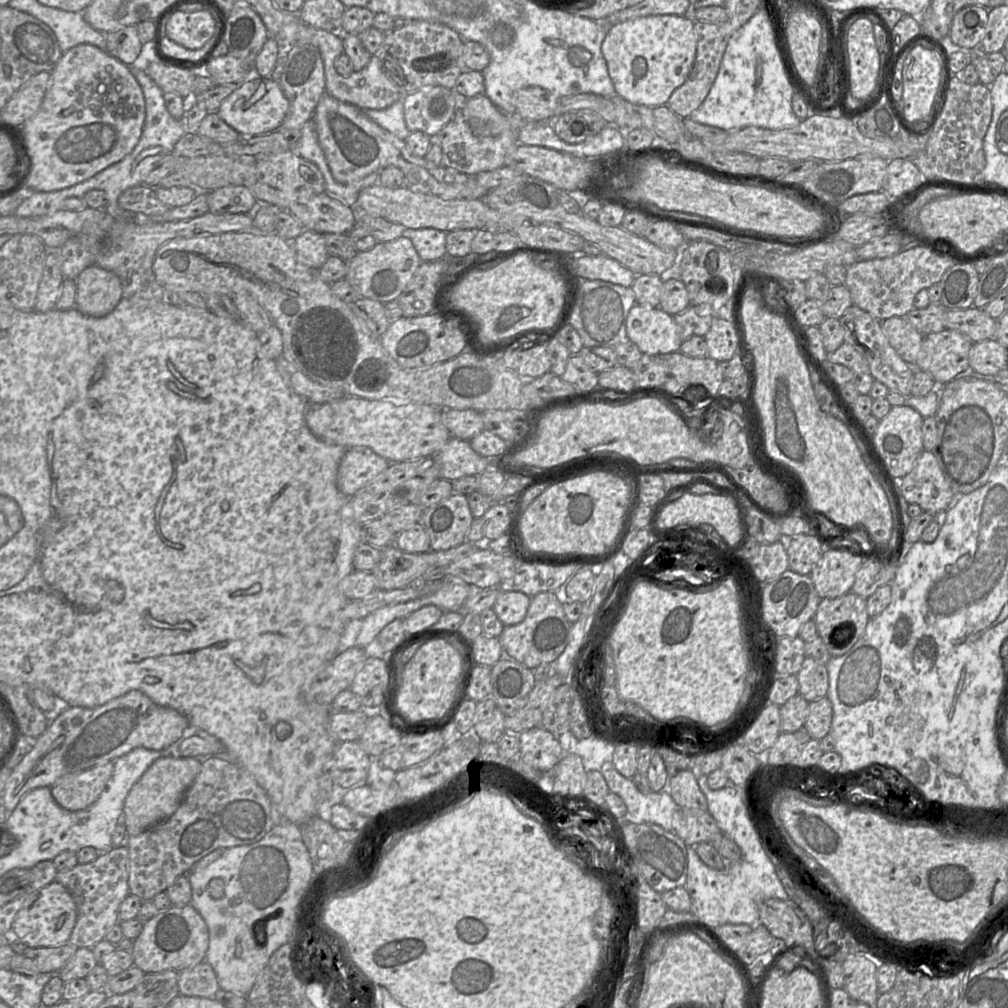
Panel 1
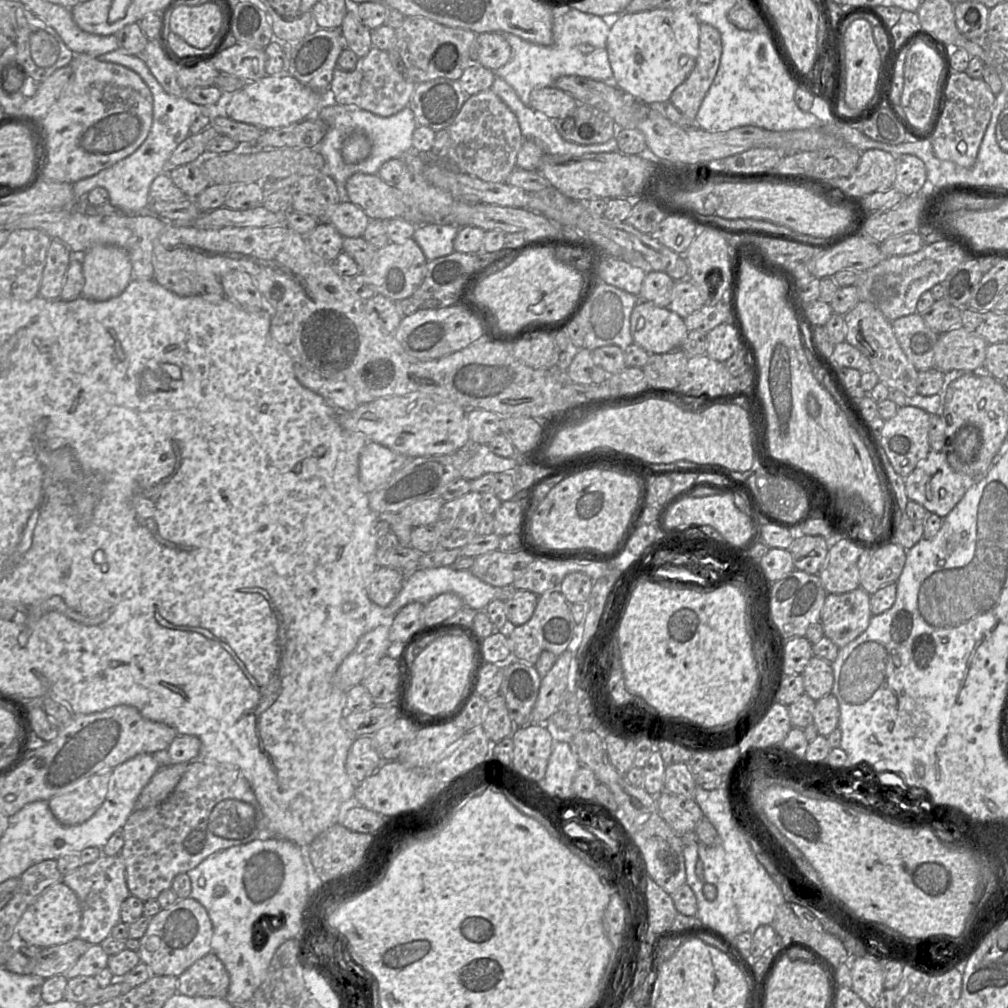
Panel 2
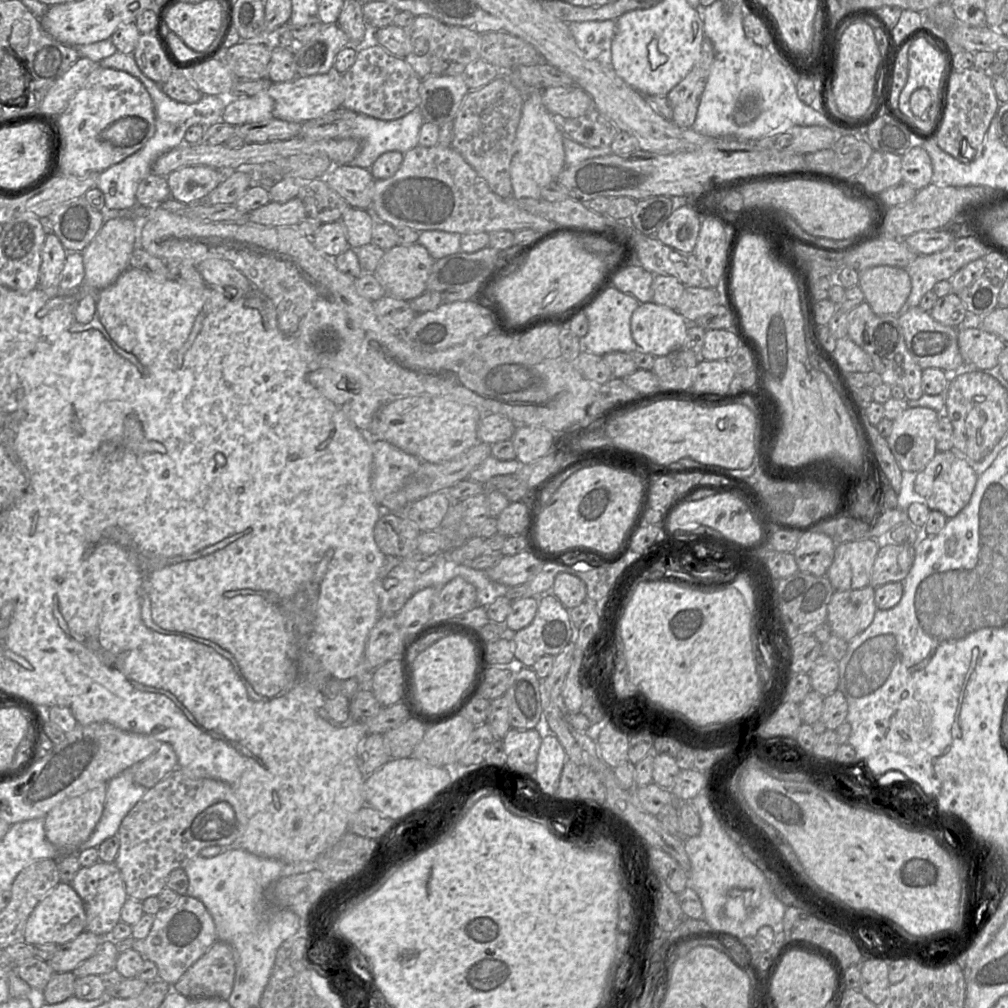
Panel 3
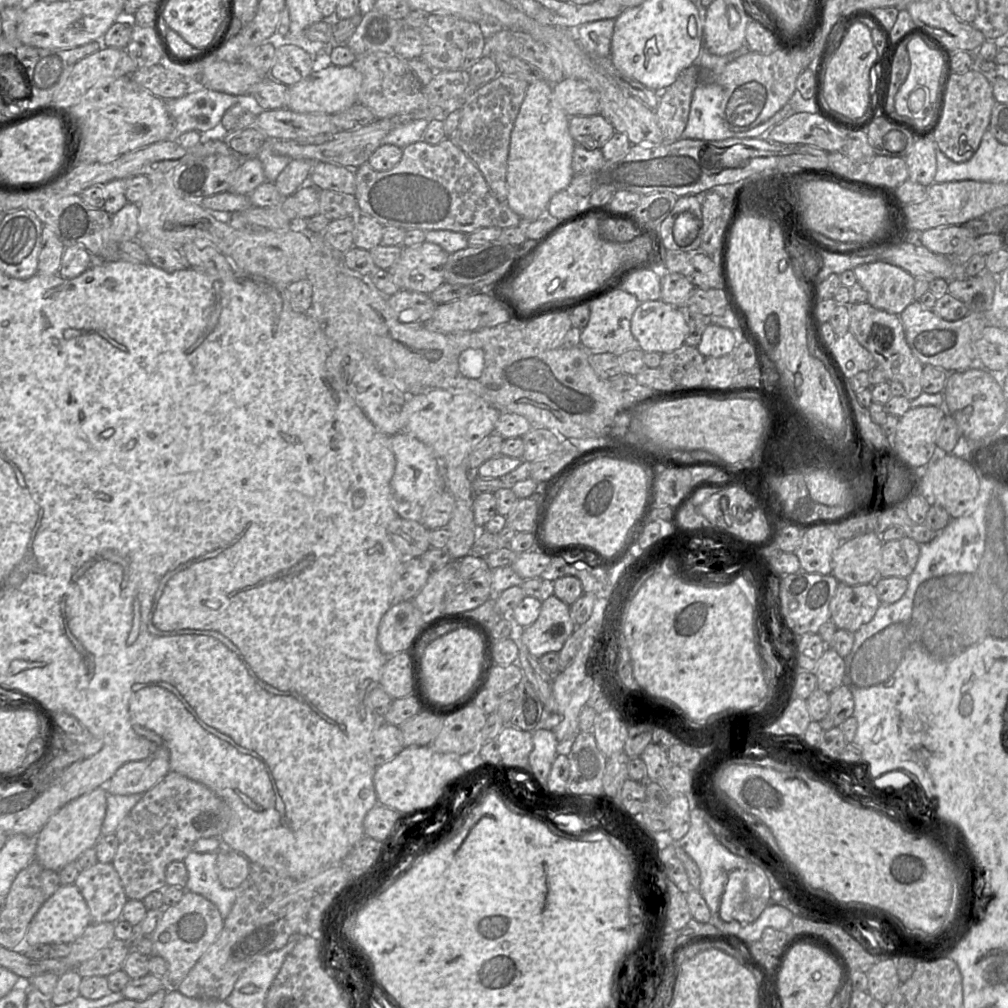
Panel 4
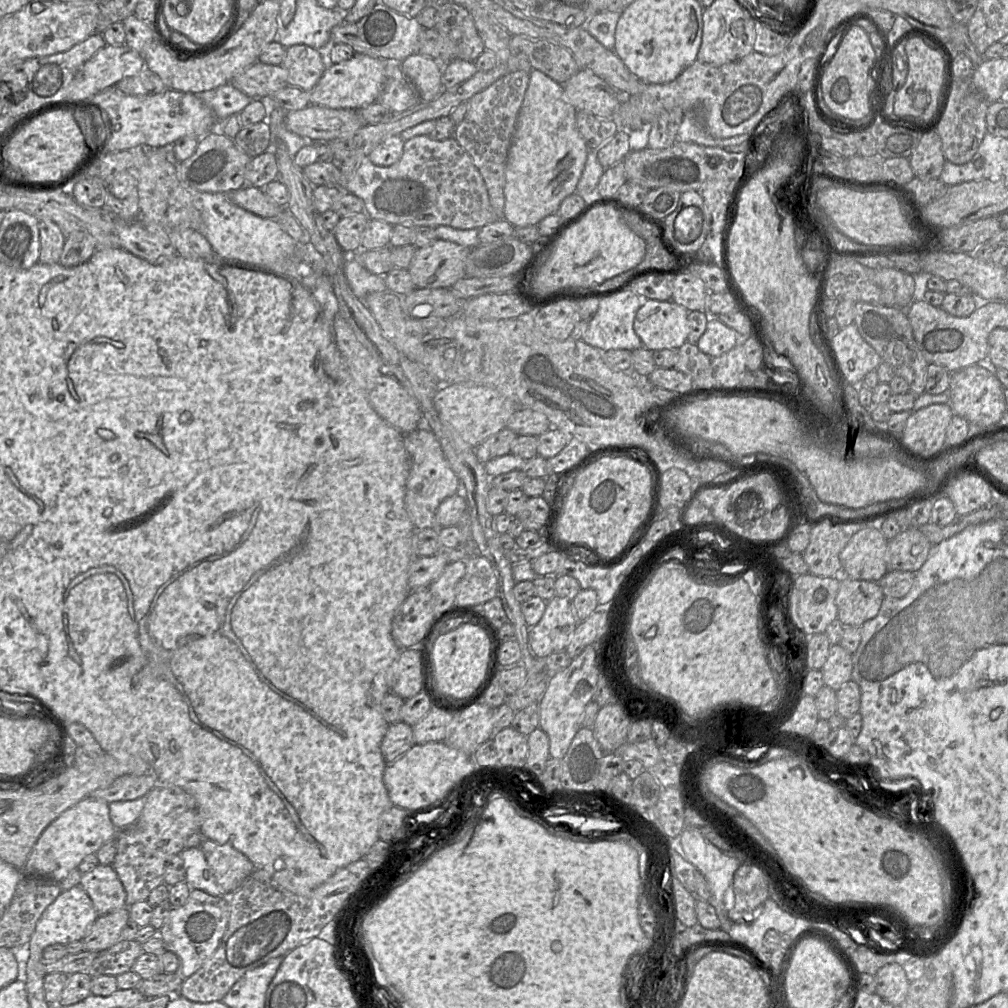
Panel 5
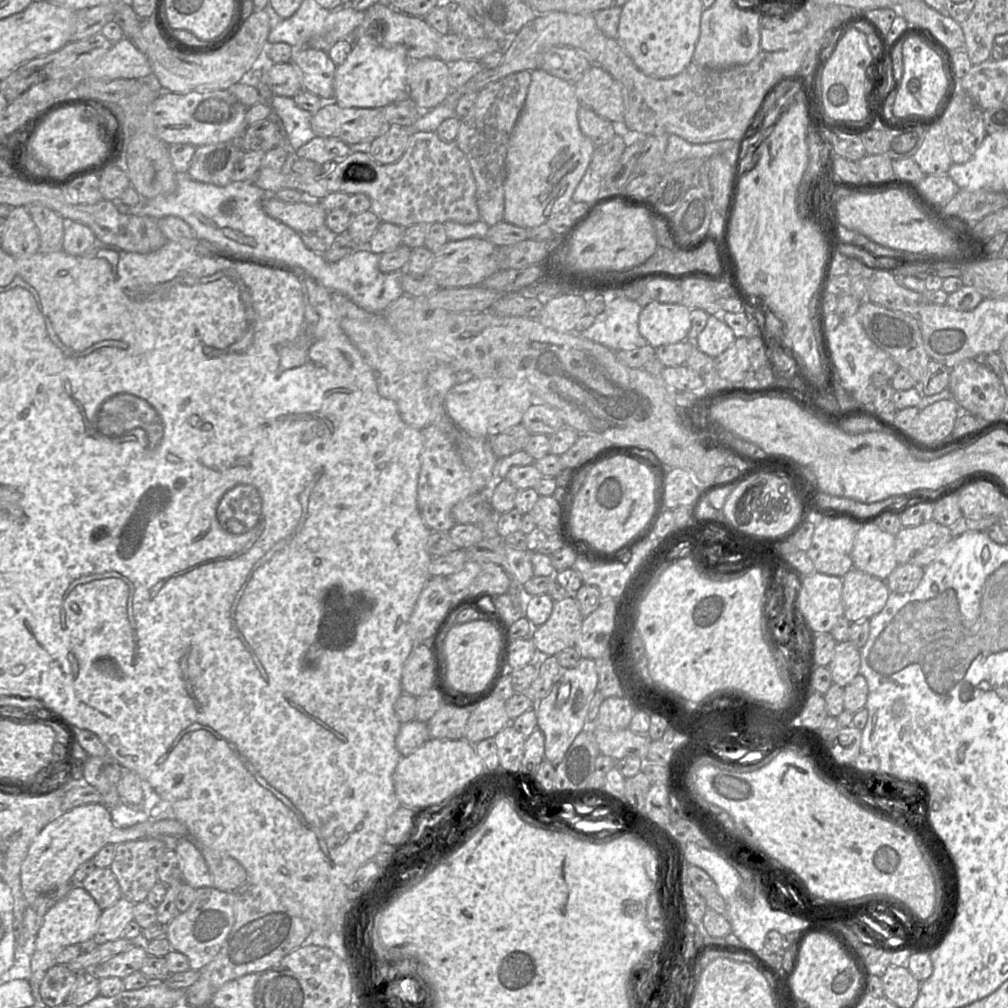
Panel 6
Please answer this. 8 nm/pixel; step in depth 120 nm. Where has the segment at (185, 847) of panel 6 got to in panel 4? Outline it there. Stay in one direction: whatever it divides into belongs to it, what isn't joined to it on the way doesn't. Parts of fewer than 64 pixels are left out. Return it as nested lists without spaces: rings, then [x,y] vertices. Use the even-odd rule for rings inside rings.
[[[192,851],[184,859],[188,871],[186,891],[194,892],[211,901],[225,919],[230,913],[242,886],[227,889],[221,884],[216,871],[217,852]]]

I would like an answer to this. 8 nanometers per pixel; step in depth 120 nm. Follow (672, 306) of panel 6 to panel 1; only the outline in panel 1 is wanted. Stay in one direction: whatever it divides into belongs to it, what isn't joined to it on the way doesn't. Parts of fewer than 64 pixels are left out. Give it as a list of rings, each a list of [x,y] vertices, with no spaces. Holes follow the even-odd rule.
[[[635,304],[626,320],[627,337],[643,354],[667,355],[680,351],[681,329],[659,306]]]

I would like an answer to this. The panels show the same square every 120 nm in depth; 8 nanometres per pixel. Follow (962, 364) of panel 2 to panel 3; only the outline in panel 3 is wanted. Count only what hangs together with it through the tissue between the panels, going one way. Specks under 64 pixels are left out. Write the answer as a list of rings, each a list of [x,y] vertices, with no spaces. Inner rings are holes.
[[[961,327],[958,345],[965,363],[979,370],[996,370],[999,355],[1006,343],[997,335],[980,327]]]

